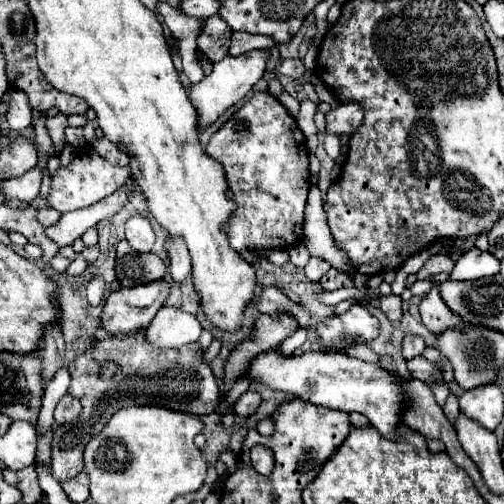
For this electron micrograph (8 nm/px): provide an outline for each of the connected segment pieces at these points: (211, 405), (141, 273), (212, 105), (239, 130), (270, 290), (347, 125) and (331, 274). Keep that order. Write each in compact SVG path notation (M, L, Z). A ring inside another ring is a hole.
M139 329L133 335L107 335L89 347L89 351L75 357L75 361L69 365L69 371L69 393L81 401L83 411L79 415L83 417L69 425L61 425L53 435L53 477L57 481L67 481L83 471L83 449L87 441L107 425L115 411L131 405L157 405L203 417L217 409L221 397L199 343L183 345L179 349L161 349L147 341L145 329ZM109 361L115 361L119 369L113 377L101 379L101 369Z
M119 241L115 273L123 287L135 287L149 281L157 281L165 275L165 271L167 267L163 259L155 253L139 253L131 249L127 241Z
M259 49L259 51L251 51L251 53L245 53L245 55L239 55L239 57L223 57L221 61L217 61L213 65L213 71L211 75L203 77L199 83L195 85L189 85L189 101L193 103L193 107L197 109L197 131L209 127L211 123L215 123L231 105L239 103L251 89L253 85L263 77L265 73L265 65L267 65L267 57L269 53Z
M267 91L255 93L209 141L205 153L221 163L237 209L223 231L235 251L285 249L303 237L303 209L309 191L309 151L305 135L287 109Z
M265 287L259 301L257 301L257 309L261 313L269 313L269 315L275 315L279 311L285 311L285 313L291 313L301 327L307 327L311 315L297 303L293 303L289 297L285 297L277 287Z
M339 103L339 107L331 109L327 113L327 133L333 133L337 137L341 135L353 135L355 129L363 121L363 111L355 103Z
M329 269L329 271L323 275L323 281L319 281L319 285L321 285L325 291L333 291L333 289L339 289L339 287L355 287L353 279L351 279L347 273L339 273L337 269Z

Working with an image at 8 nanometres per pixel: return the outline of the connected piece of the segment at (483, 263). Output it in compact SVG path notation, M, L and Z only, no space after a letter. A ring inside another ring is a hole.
M473 247L459 257L449 279L467 281L467 279L491 277L491 275L497 275L497 273L499 273L499 259L495 259L491 253L485 253L477 247Z

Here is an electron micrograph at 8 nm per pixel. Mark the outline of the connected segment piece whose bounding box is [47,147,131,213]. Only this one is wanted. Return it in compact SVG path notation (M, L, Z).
M87 147L85 157L75 157L69 165L61 165L57 169L57 173L53 177L53 183L51 183L51 193L47 197L47 203L49 203L49 207L57 209L59 213L83 209L83 207L93 205L95 201L101 201L103 197L109 197L129 177L131 177L129 167L111 165L93 147Z

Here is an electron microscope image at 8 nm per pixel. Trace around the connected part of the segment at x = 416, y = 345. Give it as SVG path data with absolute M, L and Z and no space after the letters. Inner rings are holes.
M413 333L405 335L405 339L403 339L403 357L405 357L407 361L409 361L411 357L421 355L423 349L425 349L425 343L423 343L423 339L421 339L419 335L413 335Z

